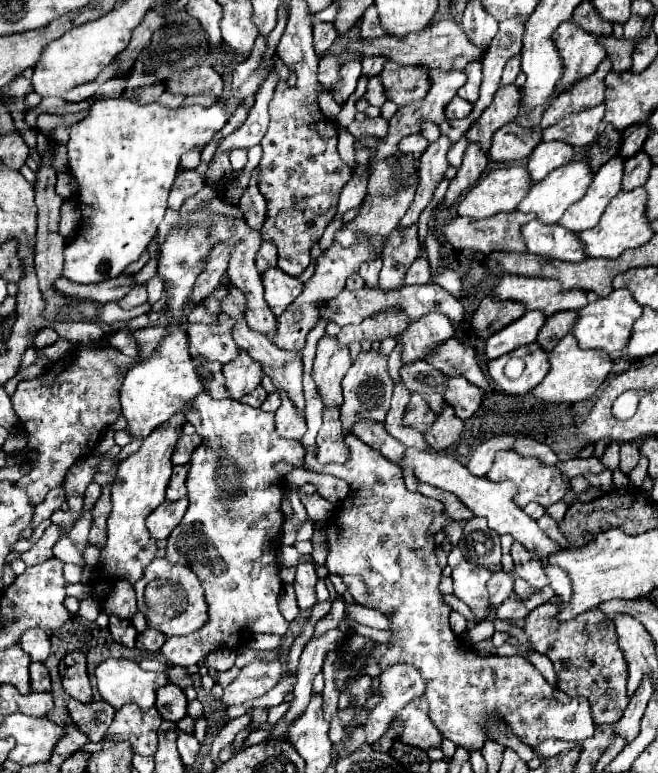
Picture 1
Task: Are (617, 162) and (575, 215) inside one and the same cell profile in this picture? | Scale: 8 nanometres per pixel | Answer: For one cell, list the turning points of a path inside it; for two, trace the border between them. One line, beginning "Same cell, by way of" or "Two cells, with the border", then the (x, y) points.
Same cell, by way of (601, 189)

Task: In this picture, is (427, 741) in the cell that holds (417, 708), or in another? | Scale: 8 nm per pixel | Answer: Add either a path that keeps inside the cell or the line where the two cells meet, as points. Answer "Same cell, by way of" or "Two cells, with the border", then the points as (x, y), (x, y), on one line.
Same cell, by way of (422, 725)

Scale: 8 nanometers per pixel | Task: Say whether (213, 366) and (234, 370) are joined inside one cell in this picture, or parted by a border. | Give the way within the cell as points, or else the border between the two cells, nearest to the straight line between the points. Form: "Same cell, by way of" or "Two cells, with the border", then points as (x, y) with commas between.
Two cells, with the border (223, 365), (222, 370), (226, 381), (226, 392), (230, 395), (230, 398)

